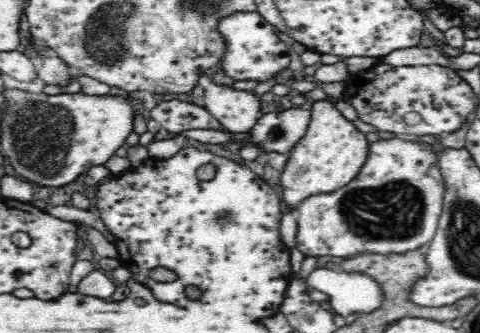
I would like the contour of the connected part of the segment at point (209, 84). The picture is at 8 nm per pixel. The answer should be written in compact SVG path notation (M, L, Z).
M206 74L200 76L198 87L207 111L230 132L248 132L261 116L264 97L253 90L238 90L229 84L219 84Z

